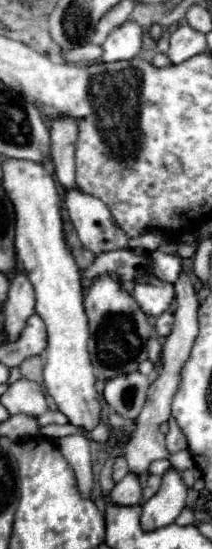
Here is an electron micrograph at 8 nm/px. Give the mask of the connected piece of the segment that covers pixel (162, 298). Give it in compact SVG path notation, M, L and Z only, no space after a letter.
M143 275L135 279L135 287L133 287L133 297L137 299L139 307L145 311L145 315L161 315L169 309L175 291L171 283L165 283L161 279L157 279L155 275Z

